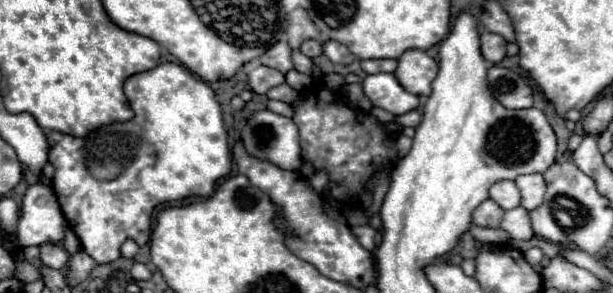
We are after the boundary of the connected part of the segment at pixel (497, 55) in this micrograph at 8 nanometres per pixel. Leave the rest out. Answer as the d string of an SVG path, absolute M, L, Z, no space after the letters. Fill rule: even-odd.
M482 33L480 41L482 41L484 59L488 63L492 63L492 65L502 63L502 59L506 57L506 41L504 41L504 37L498 37L496 33Z

